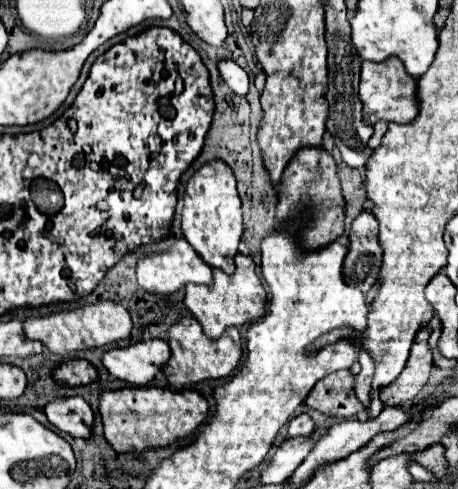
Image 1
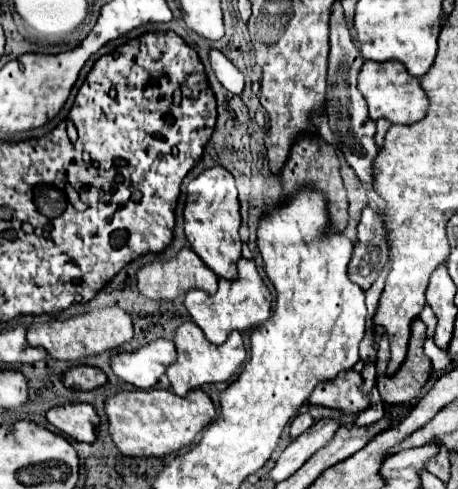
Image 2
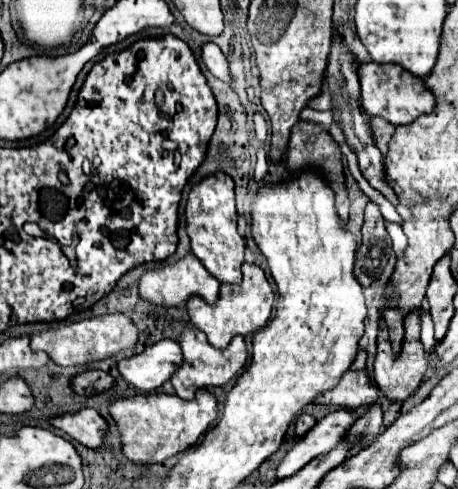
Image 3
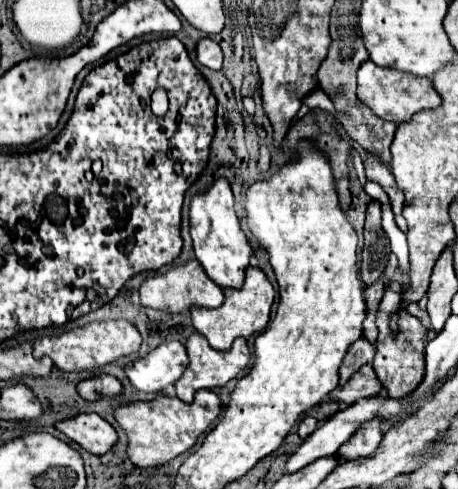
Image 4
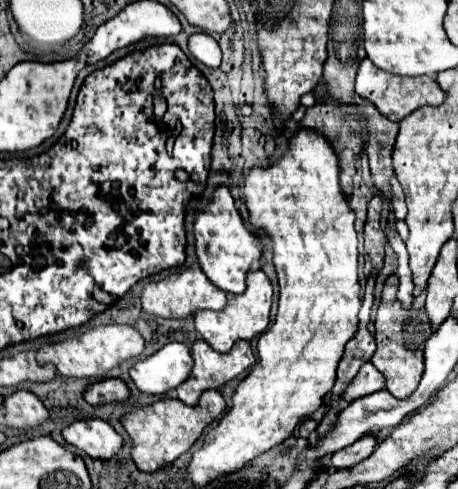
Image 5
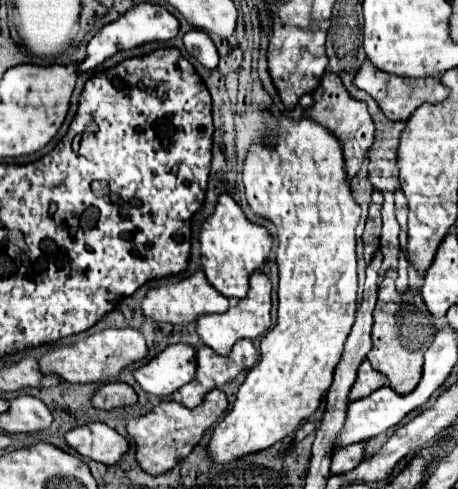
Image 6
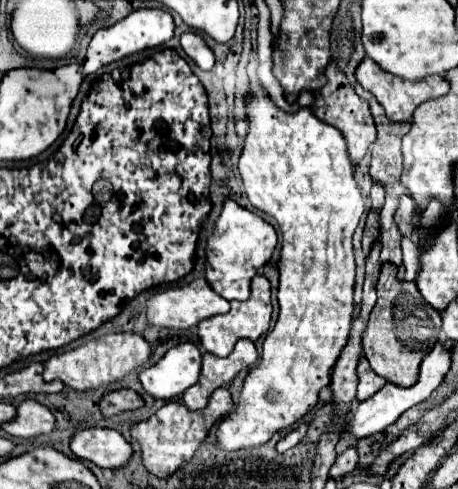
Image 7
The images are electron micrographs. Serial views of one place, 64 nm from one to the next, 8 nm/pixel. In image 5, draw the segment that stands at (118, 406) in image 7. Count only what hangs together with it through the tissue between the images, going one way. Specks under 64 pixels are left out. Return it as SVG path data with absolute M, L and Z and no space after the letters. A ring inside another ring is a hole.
M108 378L108 380L102 380L98 384L92 384L86 390L84 398L92 406L102 406L102 404L110 404L110 402L122 402L122 400L130 398L130 388L126 386L126 382L122 382L118 378Z

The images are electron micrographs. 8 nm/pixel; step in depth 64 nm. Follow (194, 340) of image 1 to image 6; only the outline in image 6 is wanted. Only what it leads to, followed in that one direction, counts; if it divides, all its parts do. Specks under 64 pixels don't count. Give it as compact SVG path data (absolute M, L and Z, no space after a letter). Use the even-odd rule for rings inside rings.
M238 340L228 356L218 356L208 346L200 346L196 350L196 356L198 356L196 378L184 388L180 388L182 404L188 408L200 406L210 390L220 388L222 384L234 380L242 370L252 368L258 360L258 352L252 340Z

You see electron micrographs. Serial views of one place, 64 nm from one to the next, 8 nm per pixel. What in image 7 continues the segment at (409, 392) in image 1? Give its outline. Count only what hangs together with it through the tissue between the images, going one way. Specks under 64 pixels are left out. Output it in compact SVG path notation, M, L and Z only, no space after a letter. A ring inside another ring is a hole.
M382 264L378 278L378 300L370 312L368 326L362 336L364 354L376 374L398 386L412 386L428 348L440 338L440 312L432 308L418 292L414 282L398 280L394 264Z

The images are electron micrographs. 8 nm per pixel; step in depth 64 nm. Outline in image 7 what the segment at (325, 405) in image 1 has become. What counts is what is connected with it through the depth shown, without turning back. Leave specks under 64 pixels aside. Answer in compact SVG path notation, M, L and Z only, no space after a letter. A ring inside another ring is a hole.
M364 356L360 358L360 364L358 364L358 380L360 380L358 382L358 394L356 394L358 400L372 398L386 384L386 380L382 376L372 372L372 368Z

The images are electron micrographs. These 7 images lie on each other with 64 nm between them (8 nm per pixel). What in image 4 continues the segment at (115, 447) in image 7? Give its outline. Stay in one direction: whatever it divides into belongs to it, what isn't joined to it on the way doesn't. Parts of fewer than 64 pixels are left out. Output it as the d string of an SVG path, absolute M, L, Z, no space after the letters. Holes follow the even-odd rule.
M78 414L76 418L58 422L56 428L80 448L98 456L110 452L118 442L116 430L98 414Z

